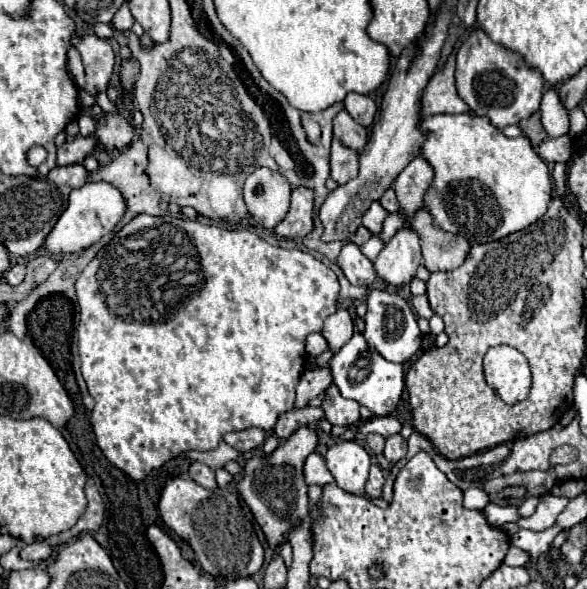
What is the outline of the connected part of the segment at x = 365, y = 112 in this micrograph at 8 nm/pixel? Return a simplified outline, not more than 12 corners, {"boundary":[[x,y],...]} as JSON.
{"boundary":[[350,92],[345,109],[363,127],[374,123],[378,111],[369,95]]}

